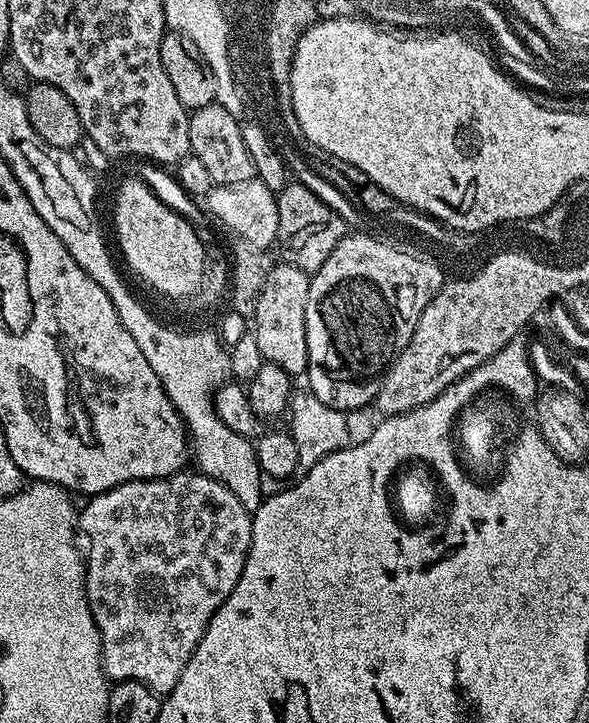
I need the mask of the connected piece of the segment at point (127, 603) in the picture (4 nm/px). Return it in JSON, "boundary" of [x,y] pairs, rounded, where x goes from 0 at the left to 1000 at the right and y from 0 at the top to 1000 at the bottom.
{"boundary":[[[307,650],[292,658],[277,658],[267,664],[216,664],[212,669],[202,669],[187,676],[185,680],[168,680],[165,686],[148,693],[144,703],[138,701],[132,708],[132,730],[149,746],[149,763],[146,758],[146,773],[143,776],[143,815],[149,823],[153,849],[170,873],[170,903],[177,907],[177,932],[185,942],[202,943],[205,941],[233,941],[241,943],[277,965],[302,949],[302,938],[309,938],[309,927],[316,927],[316,916],[329,905],[343,877],[350,877],[350,866],[357,855],[390,827],[390,816],[404,811],[404,799],[411,799],[411,783],[421,770],[424,761],[424,739],[428,737],[428,710],[377,672],[363,661],[348,658],[338,650]]]}

